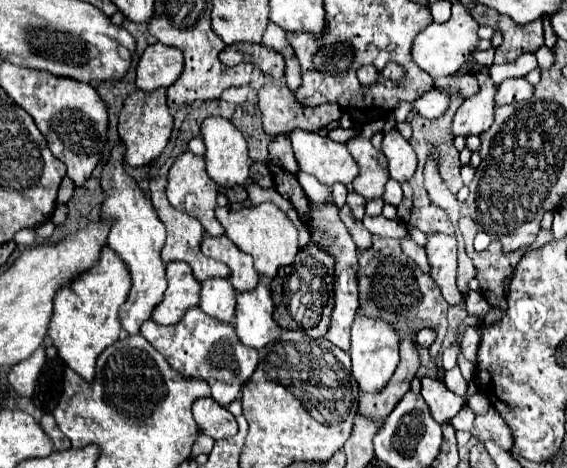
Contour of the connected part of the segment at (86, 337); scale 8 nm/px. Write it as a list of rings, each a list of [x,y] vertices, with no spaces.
[[[104,246],[100,262],[88,272],[80,274],[68,286],[58,290],[54,298],[54,314],[50,322],[50,338],[58,350],[58,356],[84,380],[94,378],[96,358],[102,350],[112,346],[120,338],[120,320],[118,308],[128,298],[130,292],[130,274],[124,262]]]

